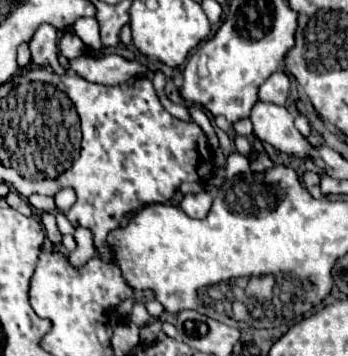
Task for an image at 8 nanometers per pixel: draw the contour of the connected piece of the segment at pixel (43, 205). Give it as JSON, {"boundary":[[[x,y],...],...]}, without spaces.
{"boundary":[[[35,193],[28,198],[28,201],[39,212],[51,212],[56,209],[53,197],[44,197]]]}

